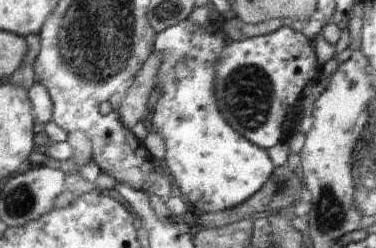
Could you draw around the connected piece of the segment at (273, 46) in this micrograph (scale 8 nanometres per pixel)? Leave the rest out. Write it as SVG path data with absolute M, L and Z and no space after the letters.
M289 23L271 34L233 41L216 63L214 91L221 116L247 140L261 148L271 148L281 142L301 120L301 102L307 96L307 86L319 78L319 57L311 40L301 32L291 30Z

